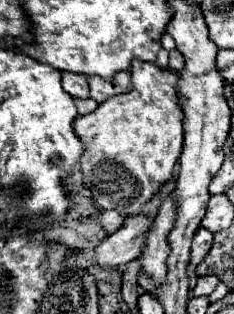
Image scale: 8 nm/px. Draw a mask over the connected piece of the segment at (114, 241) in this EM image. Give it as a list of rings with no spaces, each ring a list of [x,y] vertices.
[[[139,214],[133,218],[127,218],[123,226],[107,236],[97,248],[97,260],[101,268],[119,268],[121,264],[127,264],[135,258],[139,258],[143,246],[145,246],[145,234],[149,234],[149,228],[153,226],[153,218]]]

